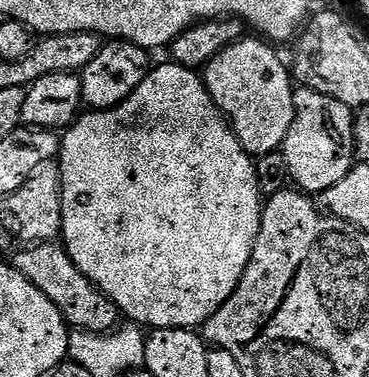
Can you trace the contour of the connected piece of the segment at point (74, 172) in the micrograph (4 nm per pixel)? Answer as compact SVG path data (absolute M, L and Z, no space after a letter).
M167 60L163 66L155 65L147 75L143 83L127 99L124 99L116 107L110 110L91 109L89 112L83 113L81 116L74 119L70 123L68 129L61 135L60 138L60 169L62 172L62 233L60 235L61 245L65 246L66 251L72 256L74 263L91 282L103 290L109 298L114 301L114 305L118 307L123 315L126 314L131 323L141 324L146 328L176 328L177 326L185 326L187 328L202 328L210 321L210 317L218 311L228 300L228 296L232 296L232 292L240 284L240 280L244 276L244 268L248 268L248 260L252 256L252 248L256 244L256 236L262 227L262 208L264 205L264 195L261 188L258 186L258 168L255 159L247 150L244 149L238 135L234 133L233 126L226 121L226 115L218 109L218 105L212 100L212 96L206 90L206 84L203 75L198 70L189 70L187 66L179 66L173 60Z

